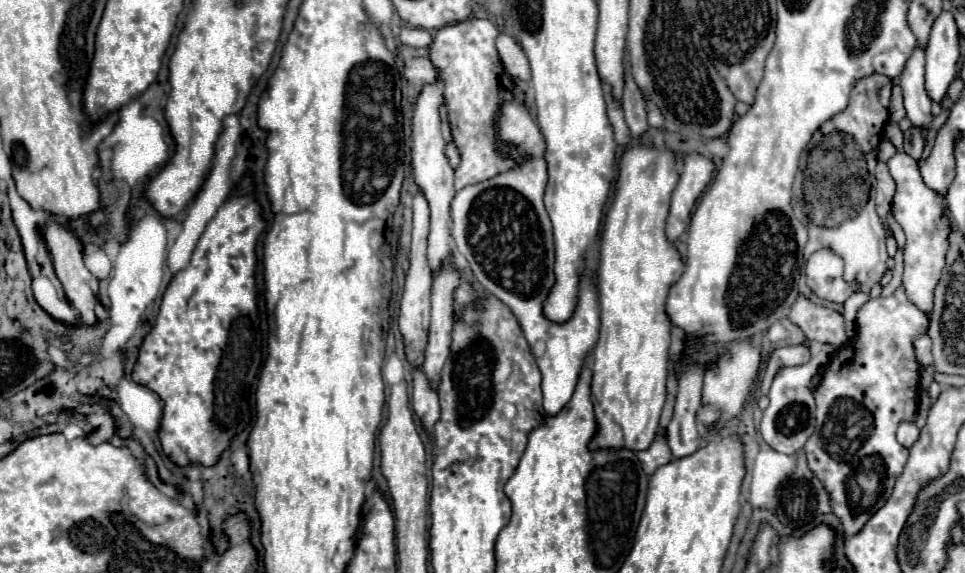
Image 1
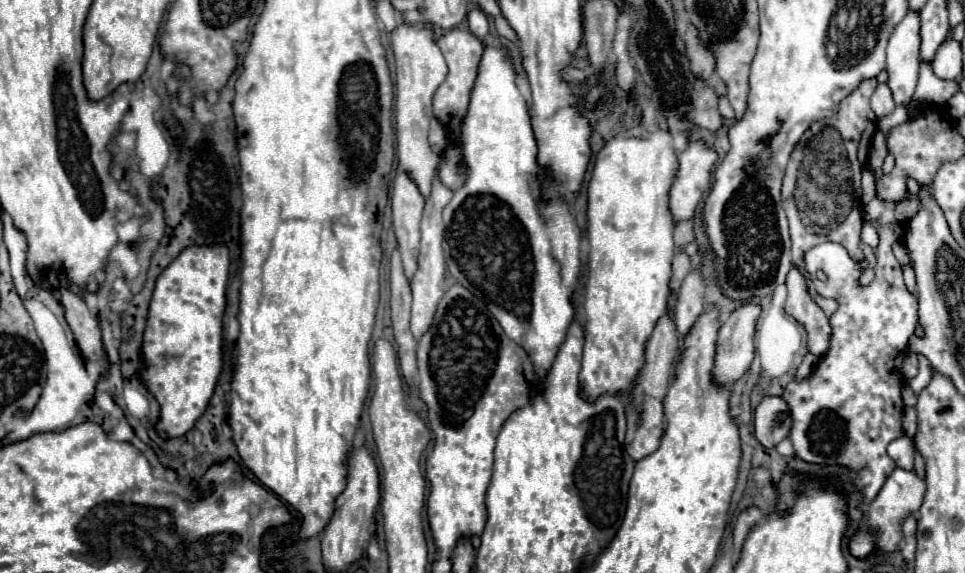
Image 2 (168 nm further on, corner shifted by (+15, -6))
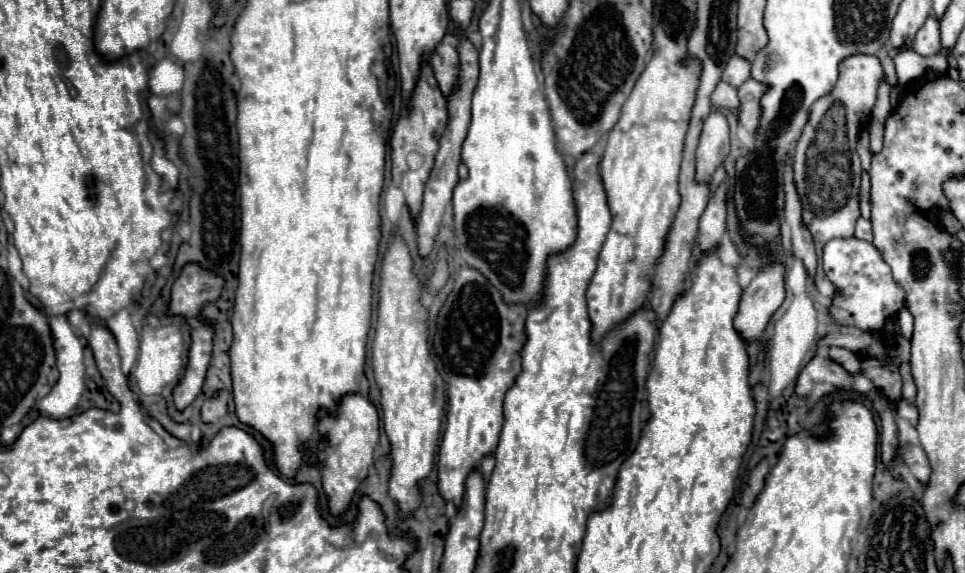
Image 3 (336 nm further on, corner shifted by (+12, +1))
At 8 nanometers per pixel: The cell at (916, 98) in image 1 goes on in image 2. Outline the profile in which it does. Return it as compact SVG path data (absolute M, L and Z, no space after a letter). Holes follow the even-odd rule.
M911 10L895 28L887 44L887 72L893 100L899 106L907 106L913 98L919 76L919 44L921 44L919 12Z

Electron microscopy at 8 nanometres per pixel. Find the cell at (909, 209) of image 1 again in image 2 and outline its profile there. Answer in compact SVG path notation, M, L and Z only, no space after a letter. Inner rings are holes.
M879 84L871 96L871 108L877 114L877 118L887 116L889 112L895 110L895 102L893 102L893 94L891 88L887 84Z

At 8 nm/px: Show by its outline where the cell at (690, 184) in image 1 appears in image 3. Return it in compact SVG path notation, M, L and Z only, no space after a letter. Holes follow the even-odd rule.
M712 111L704 123L696 149L696 181L710 181L730 153L728 123L720 111Z

